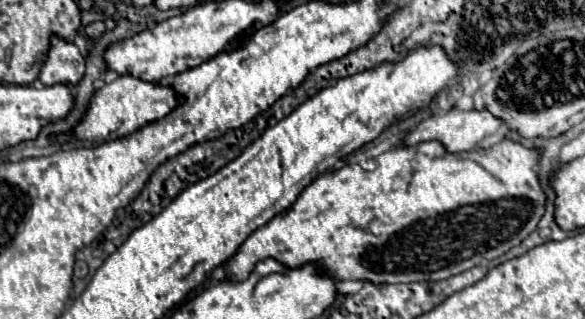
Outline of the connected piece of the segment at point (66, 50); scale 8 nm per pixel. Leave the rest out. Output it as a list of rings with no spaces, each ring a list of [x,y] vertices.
[[[58,35],[50,37],[50,49],[40,69],[40,81],[44,85],[66,83],[76,85],[84,77],[84,57],[80,49]]]

